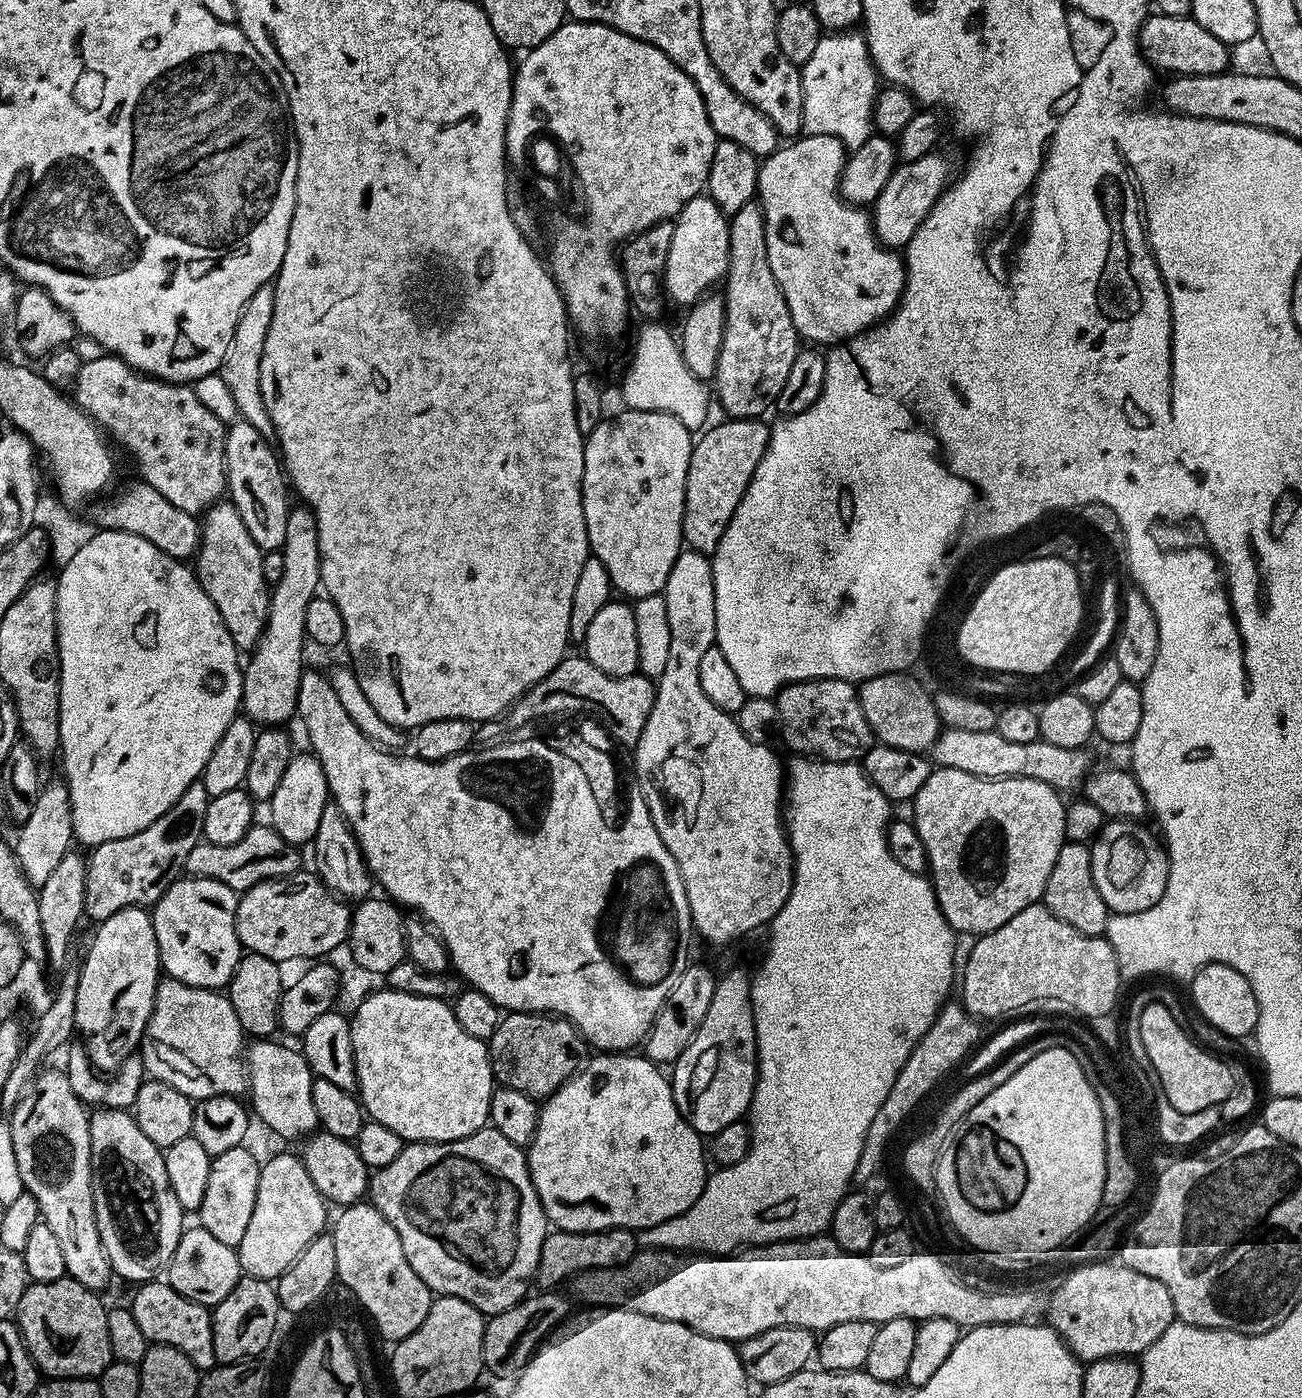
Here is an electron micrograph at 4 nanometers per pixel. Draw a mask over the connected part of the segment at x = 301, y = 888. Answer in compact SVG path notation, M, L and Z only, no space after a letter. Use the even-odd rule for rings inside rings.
M272 878L272 879L276 879L276 880L260 880L260 881L257 882L257 884L252 884L252 885L250 885L251 883L249 883L249 884L247 885L247 887L245 887L245 888L243 889L243 892L245 891L245 892L244 892L244 896L243 896L243 892L242 892L242 895L239 897L239 899L237 899L237 902L236 902L236 936L237 936L237 938L240 939L240 946L241 946L241 949L244 949L244 950L247 950L247 951L250 951L250 952L257 952L258 954L262 954L263 956L265 956L266 958L270 958L271 960L274 960L274 961L277 961L277 962L283 962L283 960L290 960L290 959L292 959L292 958L298 957L298 956L316 956L316 955L318 955L318 954L321 952L321 950L324 951L324 952L326 952L326 951L328 951L330 948L336 947L338 944L343 945L343 944L345 943L345 940L346 940L346 937L347 937L347 934L348 934L348 922L349 922L349 919L350 919L350 908L349 908L349 905L346 906L346 905L344 905L344 904L336 904L336 905L334 905L333 908L332 908L331 902L328 901L329 893L328 893L327 891L320 890L320 893L317 894L316 900L315 900L315 898L312 897L312 888L311 888L311 886L308 885L308 884L304 884L304 885L300 885L300 884L292 885L291 882L288 881L288 880L291 880L291 879L288 879L288 878ZM315 904L316 904L317 910L320 911L320 912L328 912L328 911L330 911L331 908L332 908L332 936L324 936L324 937L322 937L322 936L320 936L319 930L315 928L315 926L316 926L316 916L315 916L314 913L312 913L312 907L314 907Z

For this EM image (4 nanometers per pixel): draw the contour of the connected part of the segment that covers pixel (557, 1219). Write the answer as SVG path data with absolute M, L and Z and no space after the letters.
M596 1054L596 1057L585 1066L581 1072L573 1071L571 1075L565 1079L564 1083L560 1085L559 1088L555 1089L547 1097L548 1100L545 1104L541 1103L538 1108L538 1115L536 1117L536 1122L534 1125L534 1131L530 1136L530 1143L526 1148L526 1159L528 1161L528 1176L532 1179L532 1185L536 1191L536 1197L540 1200L541 1206L544 1207L544 1215L557 1229L566 1232L603 1232L605 1228L626 1228L629 1230L641 1230L640 1228L648 1228L653 1224L653 1226L659 1226L664 1223L665 1220L673 1220L675 1216L680 1216L687 1210L692 1203L697 1200L701 1194L704 1193L704 1185L706 1183L706 1171L704 1172L704 1154L706 1158L706 1148L700 1145L700 1140L702 1140L701 1133L695 1132L694 1129L690 1127L688 1123L684 1120L684 1115L678 1110L678 1106L674 1102L672 1097L672 1085L670 1083L669 1077L664 1076L659 1072L657 1065L653 1061L645 1058L643 1055L632 1056L636 1054Z

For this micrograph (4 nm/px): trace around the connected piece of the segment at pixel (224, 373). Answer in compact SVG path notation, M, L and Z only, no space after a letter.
M271 287L259 288L254 298L250 298L250 302L244 307L244 315L236 324L234 338L230 338L226 358L218 373L230 390L230 398L234 398L237 413L243 419L253 422L259 421L264 416L264 403L260 393L260 355L264 345L264 335L268 329L268 315L271 314L273 306Z

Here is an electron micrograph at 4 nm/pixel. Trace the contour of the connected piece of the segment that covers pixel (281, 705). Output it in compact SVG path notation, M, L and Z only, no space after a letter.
M289 511L288 521L286 522L286 538L282 555L284 555L284 565L280 568L280 581L276 588L271 589L268 598L268 610L264 627L261 631L259 640L256 641L251 649L252 657L246 660L243 665L243 684L241 686L242 712L253 725L259 726L280 726L291 716L297 715L296 703L298 702L298 690L300 689L300 673L304 660L304 644L306 637L304 635L304 619L306 618L306 606L317 595L320 588L320 555L316 549L316 525L303 511Z

